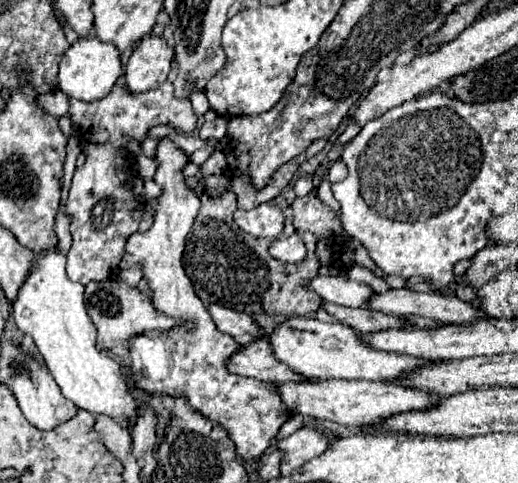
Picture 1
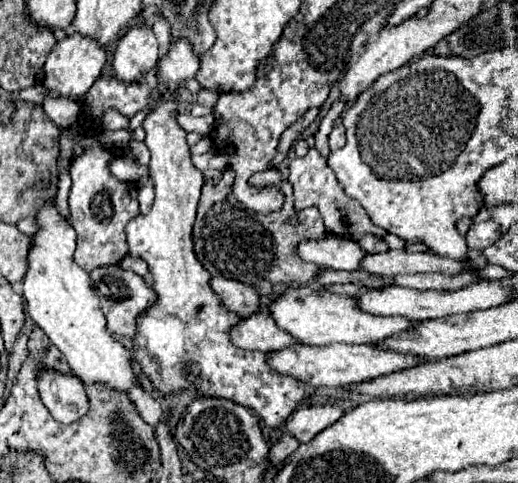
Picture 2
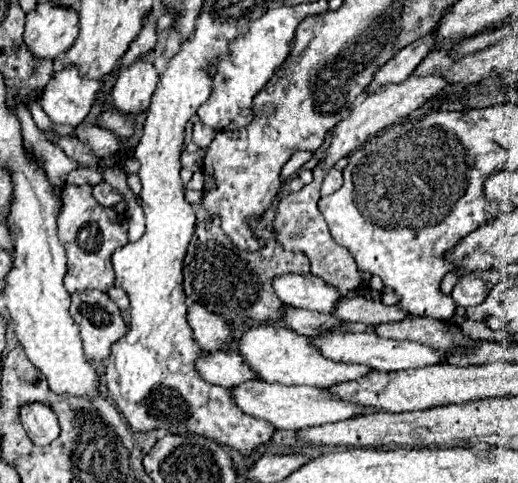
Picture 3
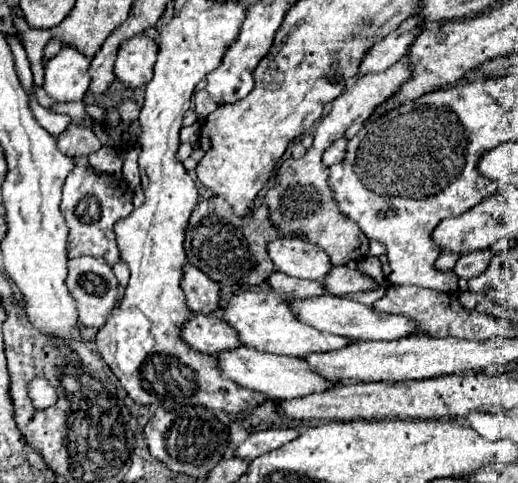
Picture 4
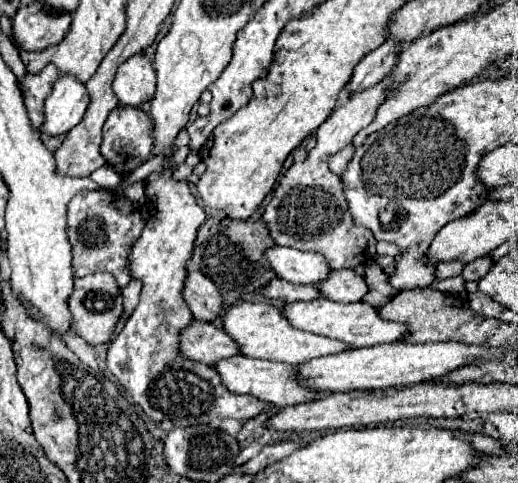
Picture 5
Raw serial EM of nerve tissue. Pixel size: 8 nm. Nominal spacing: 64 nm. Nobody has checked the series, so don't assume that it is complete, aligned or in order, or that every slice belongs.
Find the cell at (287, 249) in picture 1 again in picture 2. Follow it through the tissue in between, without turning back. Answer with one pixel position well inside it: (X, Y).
(314, 185)

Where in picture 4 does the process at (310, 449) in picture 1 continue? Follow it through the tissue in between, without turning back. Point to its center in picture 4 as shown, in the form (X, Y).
(261, 443)

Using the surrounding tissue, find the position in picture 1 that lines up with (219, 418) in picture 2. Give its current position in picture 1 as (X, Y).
(197, 440)

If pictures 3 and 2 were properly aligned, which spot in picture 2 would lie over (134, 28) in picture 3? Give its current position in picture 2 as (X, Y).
(128, 0)

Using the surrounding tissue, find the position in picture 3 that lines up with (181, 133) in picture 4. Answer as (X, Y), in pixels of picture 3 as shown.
(179, 163)

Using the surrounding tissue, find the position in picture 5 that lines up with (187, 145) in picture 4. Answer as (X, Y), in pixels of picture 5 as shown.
(190, 159)

